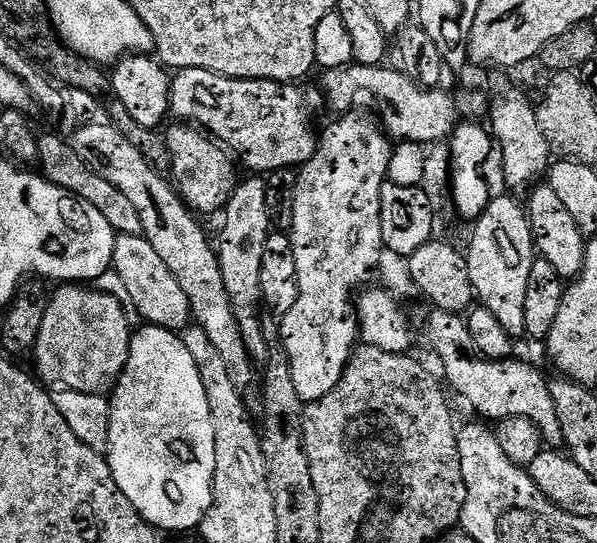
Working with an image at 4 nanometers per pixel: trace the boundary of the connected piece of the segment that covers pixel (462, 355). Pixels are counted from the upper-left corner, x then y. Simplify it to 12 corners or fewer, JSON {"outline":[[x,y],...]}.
{"outline":[[465,319],[426,320],[445,383],[486,422],[536,422],[563,443],[547,377],[476,354]]}

